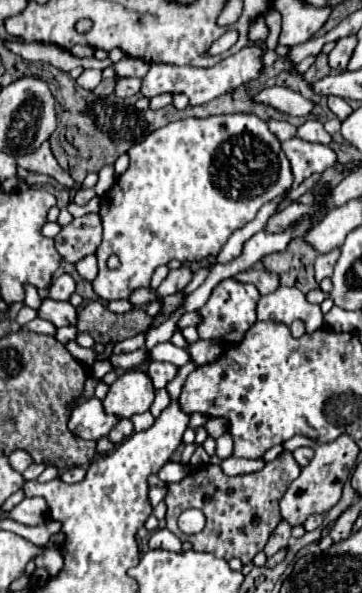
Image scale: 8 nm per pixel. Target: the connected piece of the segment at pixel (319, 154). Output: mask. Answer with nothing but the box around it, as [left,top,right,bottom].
[281,137,337,187]

